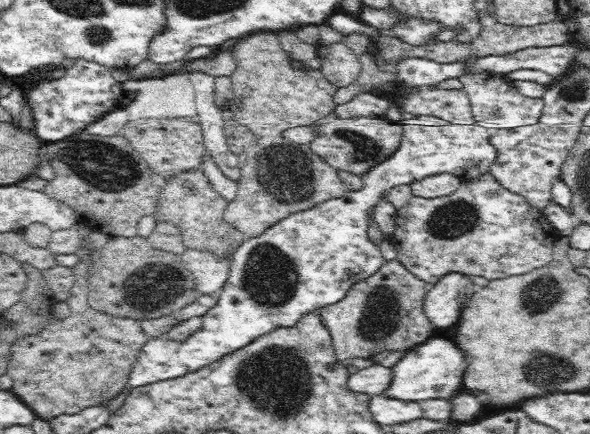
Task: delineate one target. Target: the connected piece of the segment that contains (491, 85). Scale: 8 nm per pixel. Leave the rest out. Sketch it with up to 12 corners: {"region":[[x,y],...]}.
{"region":[[457,61],[476,124],[494,131],[537,123],[544,101],[500,74]]}

